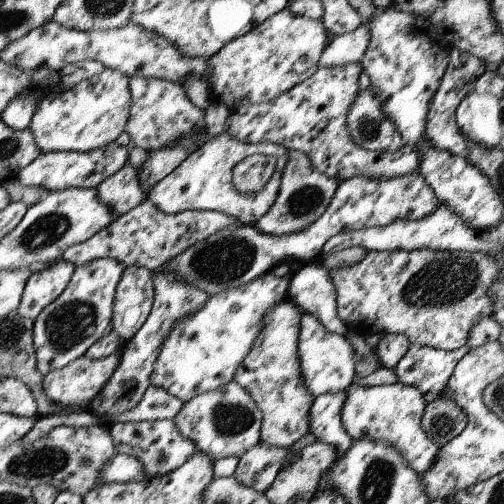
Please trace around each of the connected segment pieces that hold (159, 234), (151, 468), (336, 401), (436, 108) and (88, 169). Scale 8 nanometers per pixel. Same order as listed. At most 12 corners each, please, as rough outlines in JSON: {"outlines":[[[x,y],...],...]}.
{"outlines":[[[146,198],[67,248],[77,267],[112,259],[154,272],[238,221],[162,212]],[[172,419],[118,421],[110,434],[145,476],[180,468],[194,453]],[[345,391],[323,394],[309,410],[309,432],[335,446],[338,461],[354,441],[342,426]],[[451,46],[427,114],[425,138],[467,158],[455,112],[485,62]],[[116,141],[52,151],[13,175],[55,191],[96,189],[130,161]]]}

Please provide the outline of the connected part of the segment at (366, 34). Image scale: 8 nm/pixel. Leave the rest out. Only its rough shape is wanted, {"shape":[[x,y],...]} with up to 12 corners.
{"shape":[[360,25],[332,36],[318,67],[360,63],[371,39]]}

